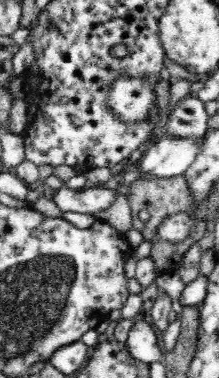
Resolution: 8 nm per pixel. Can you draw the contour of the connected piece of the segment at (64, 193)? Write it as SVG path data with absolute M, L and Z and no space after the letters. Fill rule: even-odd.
M60 187L52 193L52 202L63 212L78 212L92 214L105 208L114 201L116 191L110 189L88 188L80 191L70 187Z

